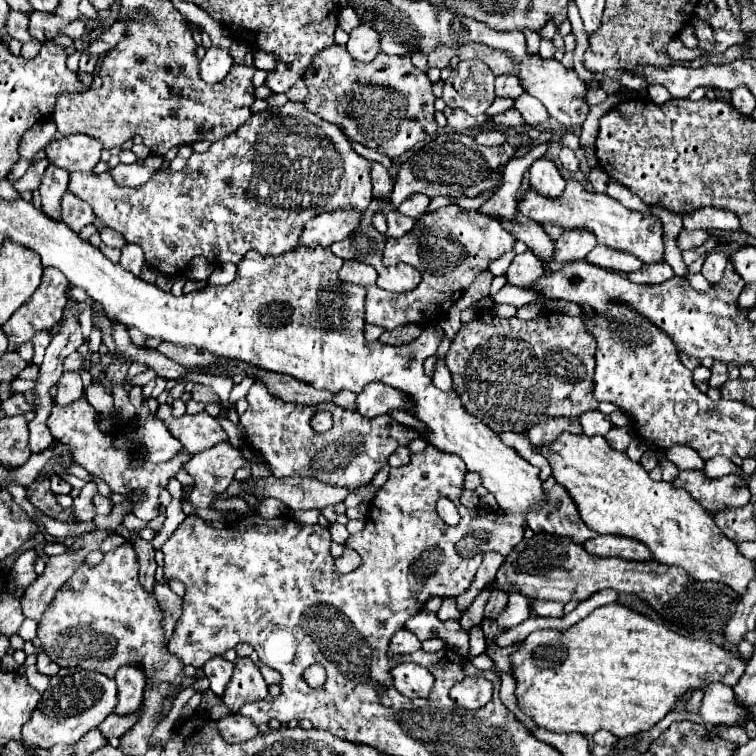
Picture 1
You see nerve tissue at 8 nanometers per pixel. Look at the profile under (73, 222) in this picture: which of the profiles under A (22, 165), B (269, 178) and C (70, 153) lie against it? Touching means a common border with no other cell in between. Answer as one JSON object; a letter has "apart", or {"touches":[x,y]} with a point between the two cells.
{"A":"apart","B":{"touches":[83,200]},"C":"apart"}

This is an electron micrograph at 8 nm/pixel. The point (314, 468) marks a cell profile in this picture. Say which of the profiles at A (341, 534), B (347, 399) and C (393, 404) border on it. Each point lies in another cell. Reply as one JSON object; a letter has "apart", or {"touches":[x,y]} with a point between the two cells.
{"A":"apart","B":{"touches":[343,407]},"C":{"touches":[373,417]}}

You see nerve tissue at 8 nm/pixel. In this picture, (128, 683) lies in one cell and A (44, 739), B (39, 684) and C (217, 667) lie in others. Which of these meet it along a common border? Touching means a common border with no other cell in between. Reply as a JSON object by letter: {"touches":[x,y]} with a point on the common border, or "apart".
{"A":{"touches":[116,695]},"B":"apart","C":"apart"}

